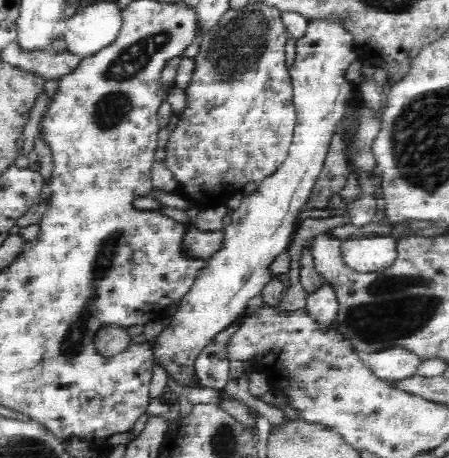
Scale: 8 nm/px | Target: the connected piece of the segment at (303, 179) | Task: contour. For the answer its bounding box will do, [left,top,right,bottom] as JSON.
[153,17,360,386]

